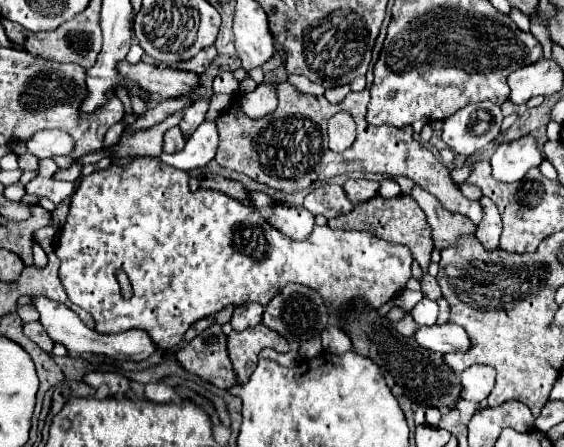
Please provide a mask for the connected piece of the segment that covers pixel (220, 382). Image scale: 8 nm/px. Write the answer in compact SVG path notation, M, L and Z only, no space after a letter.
M210 325L194 337L176 353L176 359L188 373L212 383L214 387L228 389L236 385L232 363L226 355L226 335L220 325Z

